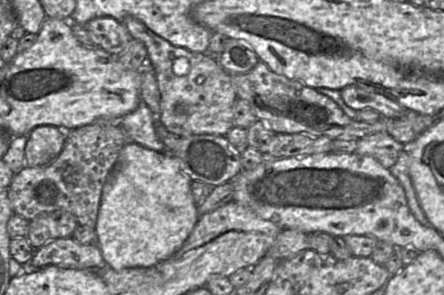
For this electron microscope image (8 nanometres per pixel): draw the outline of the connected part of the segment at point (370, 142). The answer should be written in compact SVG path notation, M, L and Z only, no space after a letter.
M377 132L357 141L356 151L360 155L368 155L375 158L387 169L392 167L404 149L404 144L395 140L386 132Z

